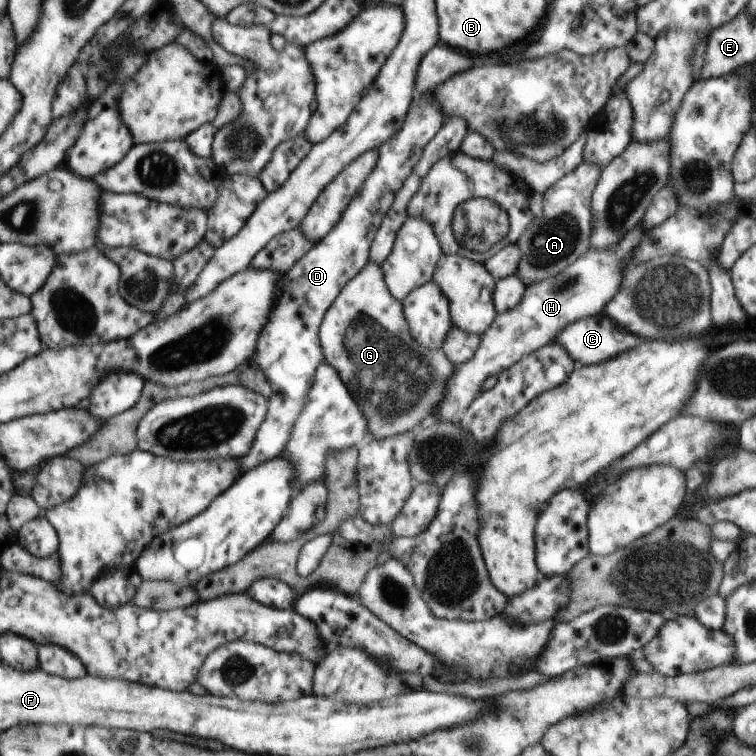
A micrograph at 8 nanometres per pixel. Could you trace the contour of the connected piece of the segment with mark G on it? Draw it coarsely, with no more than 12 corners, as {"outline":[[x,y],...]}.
{"outline":[[370,260],[321,330],[374,439],[434,418],[456,367]]}

